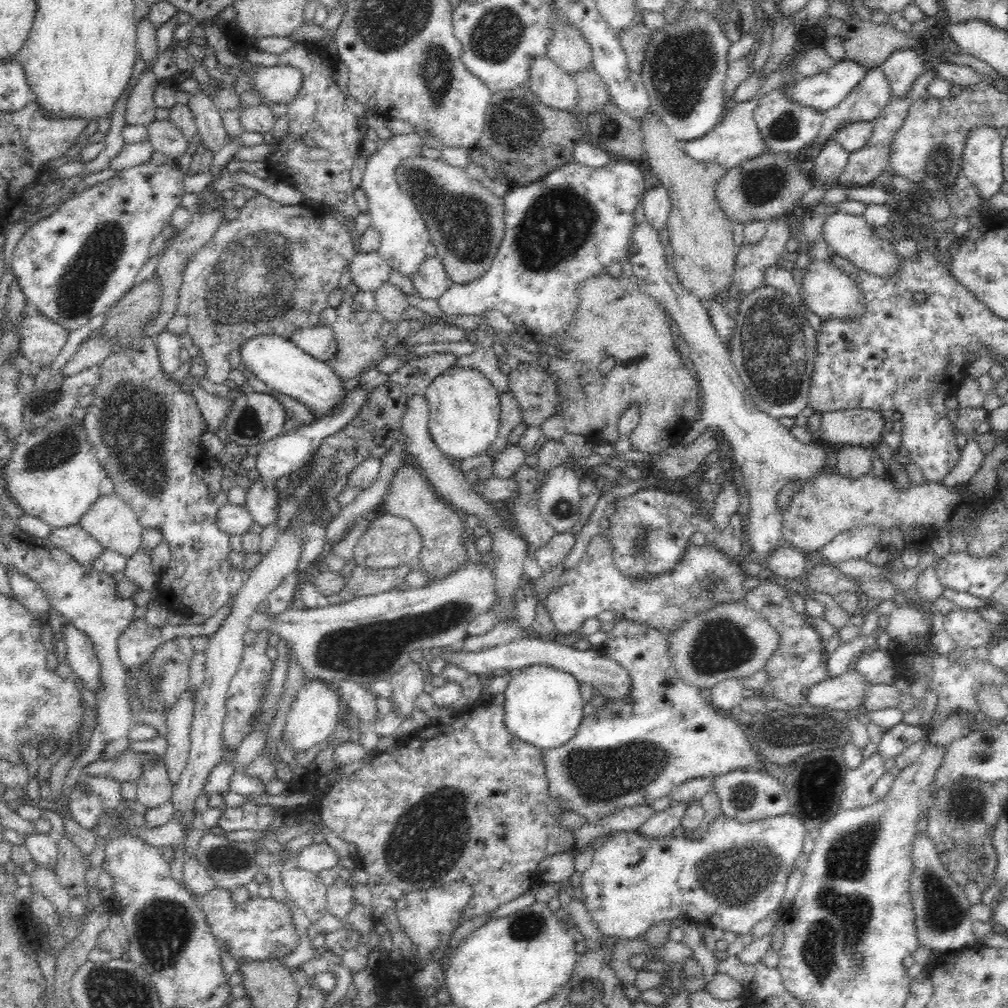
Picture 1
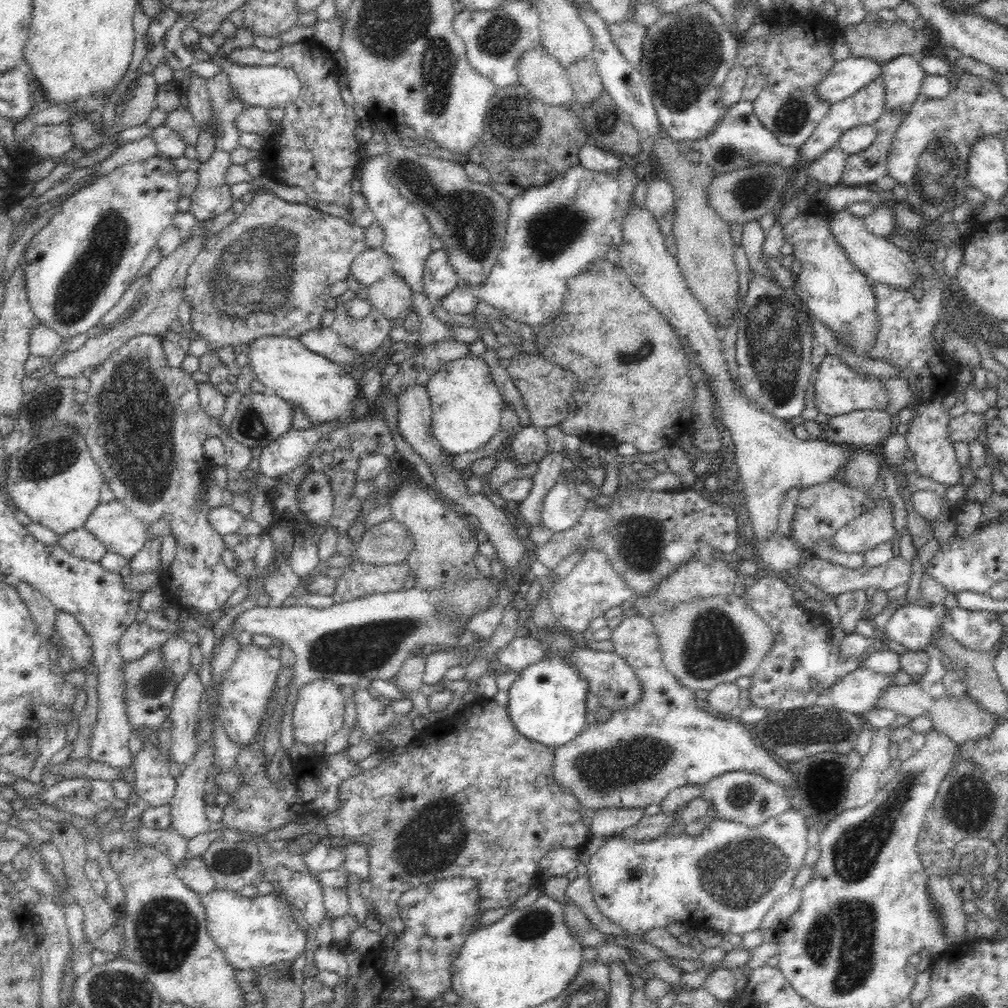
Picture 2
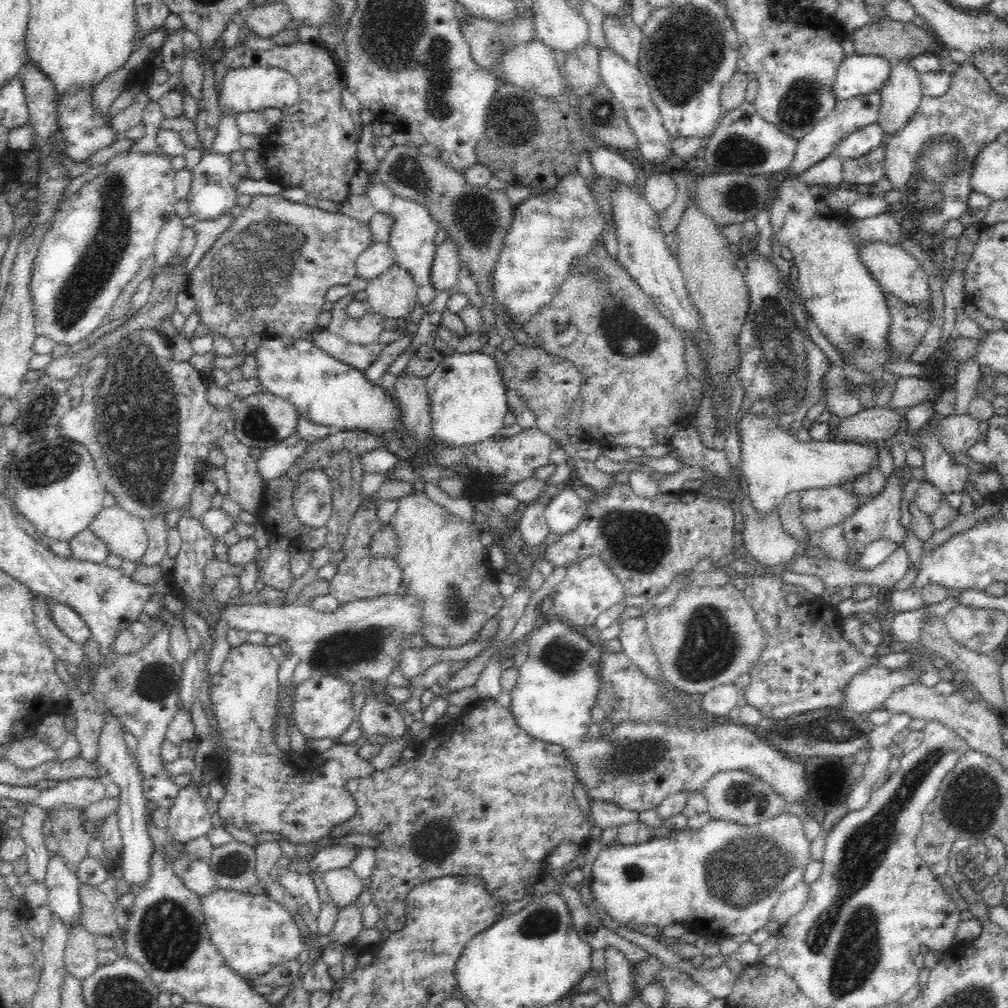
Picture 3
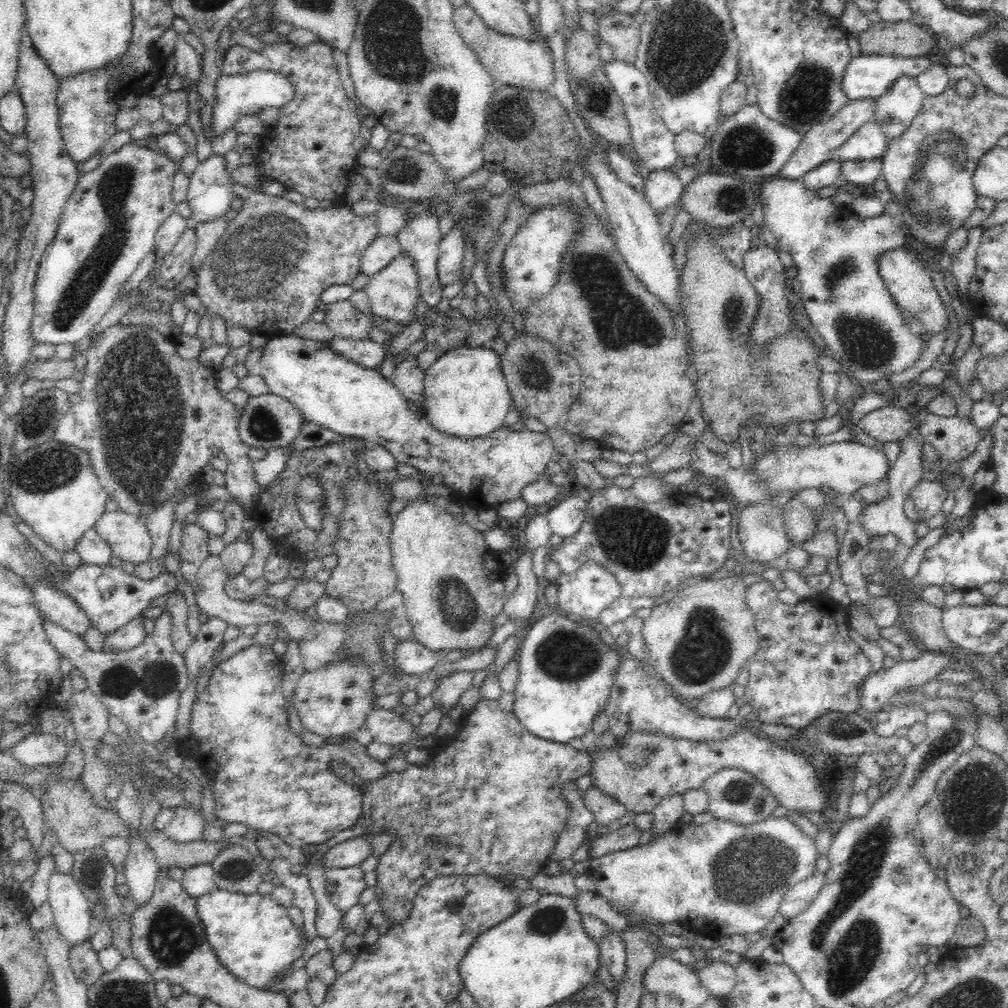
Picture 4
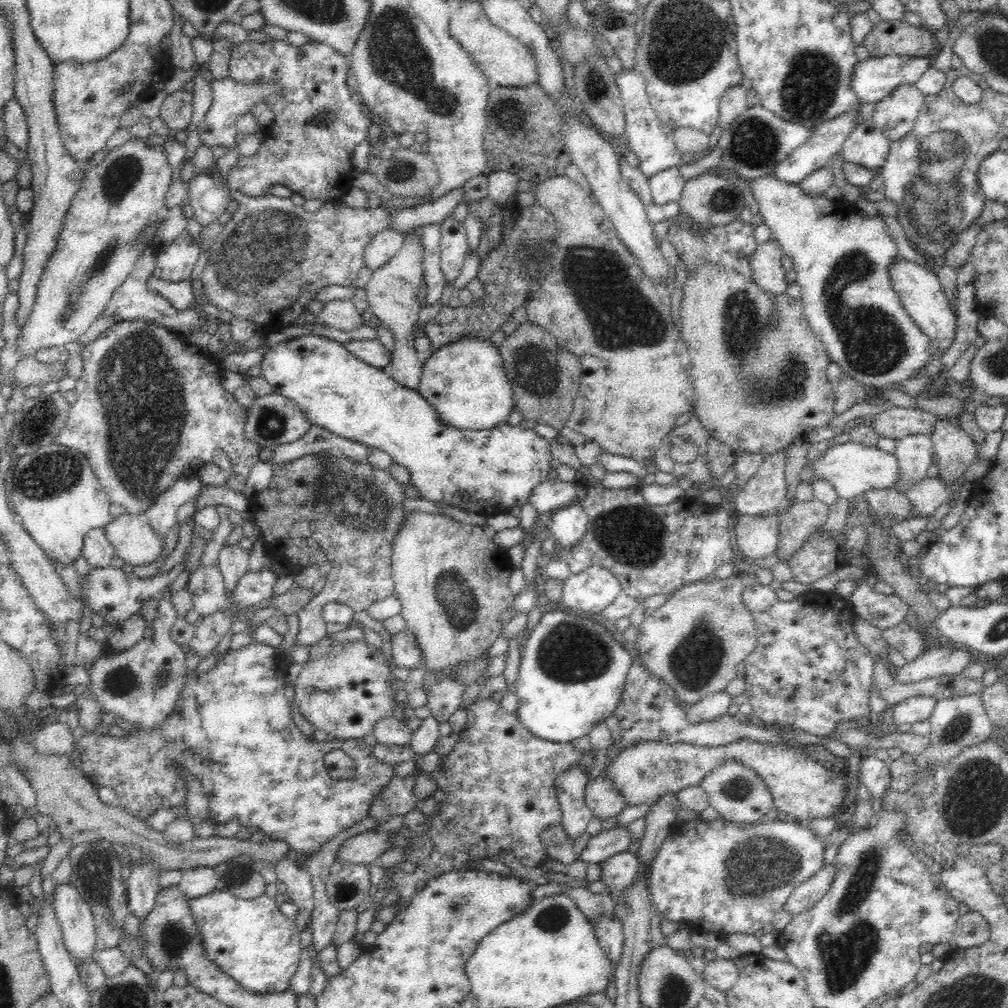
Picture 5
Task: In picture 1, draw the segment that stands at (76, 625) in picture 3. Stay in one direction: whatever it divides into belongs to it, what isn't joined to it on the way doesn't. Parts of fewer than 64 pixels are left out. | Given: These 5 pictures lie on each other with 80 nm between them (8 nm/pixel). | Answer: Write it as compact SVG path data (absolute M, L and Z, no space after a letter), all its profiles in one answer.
M67 621L63 628L63 639L68 645L66 662L74 671L82 685L95 695L102 690L102 675L100 675L100 660L96 657L94 644L84 632L78 630Z

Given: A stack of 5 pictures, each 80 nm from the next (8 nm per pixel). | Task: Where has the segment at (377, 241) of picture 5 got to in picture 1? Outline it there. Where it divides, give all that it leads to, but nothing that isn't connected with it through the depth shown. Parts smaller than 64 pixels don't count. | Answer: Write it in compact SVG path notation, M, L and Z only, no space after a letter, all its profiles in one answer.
M378 251L362 252L354 255L349 266L352 284L357 290L376 292L387 284L391 266L384 260Z

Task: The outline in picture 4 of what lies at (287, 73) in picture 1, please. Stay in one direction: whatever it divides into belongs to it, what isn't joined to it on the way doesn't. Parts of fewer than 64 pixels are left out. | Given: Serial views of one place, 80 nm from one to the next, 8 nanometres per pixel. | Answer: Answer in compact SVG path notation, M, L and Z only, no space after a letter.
M250 70L244 74L221 74L216 79L216 104L213 110L211 138L220 136L235 125L244 114L256 115L267 106L280 108L294 98L294 85L279 72L272 70Z

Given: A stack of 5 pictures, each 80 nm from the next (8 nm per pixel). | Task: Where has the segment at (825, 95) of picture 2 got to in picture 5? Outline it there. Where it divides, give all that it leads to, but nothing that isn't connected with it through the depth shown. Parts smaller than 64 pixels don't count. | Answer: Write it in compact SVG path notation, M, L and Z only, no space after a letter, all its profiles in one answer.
M888 55L888 56L870 56L862 61L854 64L852 70L852 80L850 80L850 87L856 93L858 100L862 104L871 107L873 104L882 100L902 82L908 84L915 84L924 70L932 64L931 57L922 56L908 56L908 55Z

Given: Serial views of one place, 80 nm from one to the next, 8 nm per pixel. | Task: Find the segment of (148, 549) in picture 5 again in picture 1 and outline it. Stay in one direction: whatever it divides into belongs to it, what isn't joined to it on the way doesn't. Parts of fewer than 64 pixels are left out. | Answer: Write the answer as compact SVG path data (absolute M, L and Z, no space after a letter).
M115 492L100 494L96 502L80 516L78 524L96 539L102 548L120 553L126 558L130 558L140 549L143 528L138 522L136 513Z

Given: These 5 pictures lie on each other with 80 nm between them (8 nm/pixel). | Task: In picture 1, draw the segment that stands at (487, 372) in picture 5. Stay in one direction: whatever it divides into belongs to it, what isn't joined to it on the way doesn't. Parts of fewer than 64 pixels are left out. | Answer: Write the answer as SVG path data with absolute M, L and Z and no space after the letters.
M446 369L425 392L428 401L428 433L436 447L457 465L488 451L500 428L499 390L476 369Z

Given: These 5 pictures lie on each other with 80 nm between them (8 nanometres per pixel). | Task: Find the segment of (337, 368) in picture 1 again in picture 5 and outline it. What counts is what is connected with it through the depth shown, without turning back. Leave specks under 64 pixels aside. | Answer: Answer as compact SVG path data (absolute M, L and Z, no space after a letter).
M332 300L324 303L319 320L338 330L346 332L360 328L364 324L363 314L358 312L351 300Z

